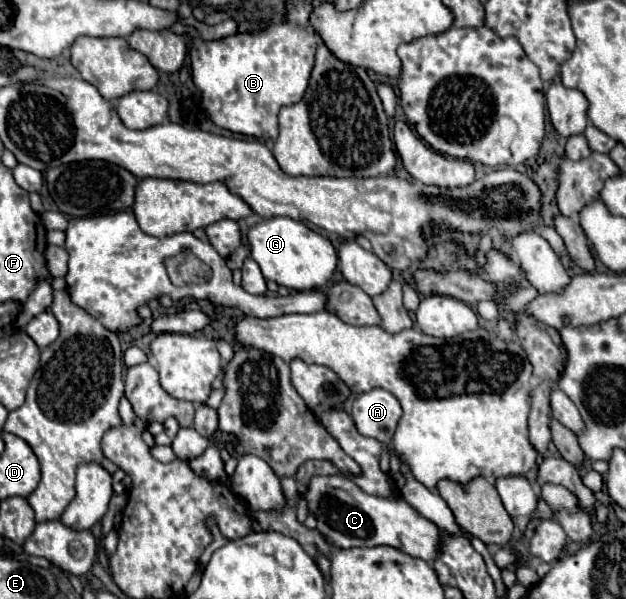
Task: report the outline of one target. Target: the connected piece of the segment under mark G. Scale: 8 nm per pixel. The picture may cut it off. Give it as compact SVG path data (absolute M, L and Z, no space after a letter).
M273 217L253 225L247 233L251 257L263 271L265 279L295 291L323 289L337 269L337 251L329 239L311 231L305 223L291 217Z

